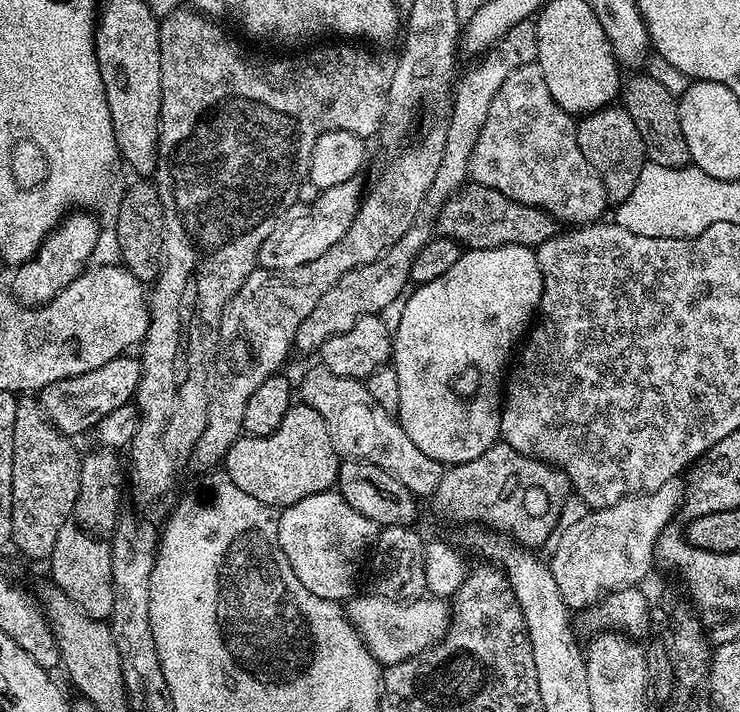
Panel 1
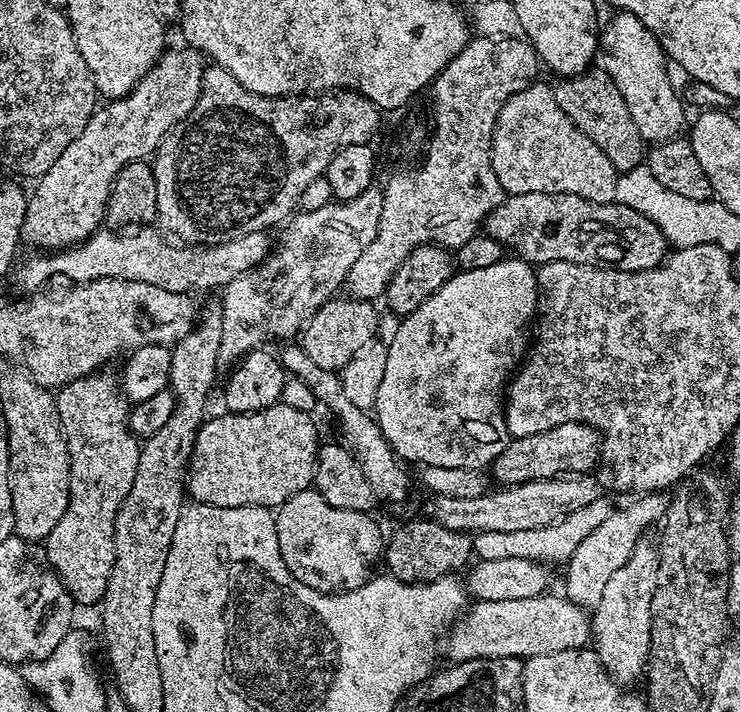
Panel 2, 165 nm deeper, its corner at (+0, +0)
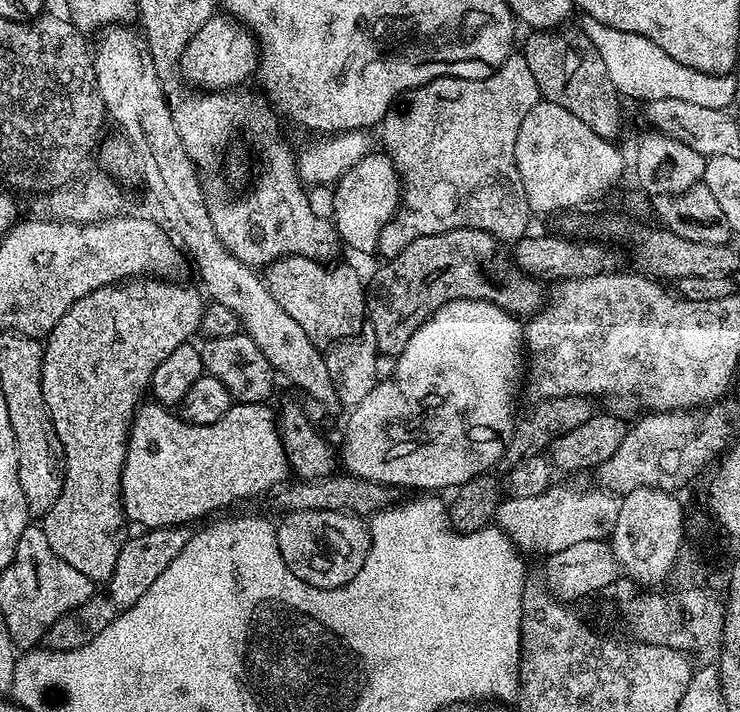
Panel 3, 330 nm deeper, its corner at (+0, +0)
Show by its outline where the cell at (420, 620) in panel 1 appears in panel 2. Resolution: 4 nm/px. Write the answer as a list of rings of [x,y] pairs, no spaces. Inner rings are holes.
[[[552,595],[514,598],[510,602],[475,601],[447,633],[449,661],[549,656],[555,652],[585,647],[592,640],[589,613],[569,600],[567,595]]]

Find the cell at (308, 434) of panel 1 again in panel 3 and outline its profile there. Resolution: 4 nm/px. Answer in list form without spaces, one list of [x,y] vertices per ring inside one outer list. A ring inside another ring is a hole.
[[[159,402],[148,403],[141,403],[133,415],[120,483],[120,505],[124,507],[125,517],[131,523],[133,520],[141,524],[141,529],[184,526],[189,523],[187,520],[211,517],[216,514],[211,512],[219,508],[228,508],[239,500],[248,500],[263,492],[271,493],[289,479],[290,469],[280,441],[278,420],[267,403],[233,403],[230,411],[213,424],[190,424],[177,413],[176,417],[171,407]]]

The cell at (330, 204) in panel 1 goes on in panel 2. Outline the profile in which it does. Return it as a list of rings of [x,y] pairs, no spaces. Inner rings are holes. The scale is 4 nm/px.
[[[136,226],[131,230],[101,230],[83,244],[67,250],[56,250],[51,254],[32,254],[20,268],[20,284],[25,293],[32,294],[45,287],[51,276],[65,276],[68,282],[83,282],[98,278],[137,280],[162,286],[185,294],[208,292],[211,288],[223,289],[236,276],[257,268],[268,259],[274,248],[274,240],[267,231],[242,234],[224,244],[197,246],[173,242],[163,231],[152,226]],[[168,240],[169,241],[168,241]],[[172,243],[172,244],[171,244]]]

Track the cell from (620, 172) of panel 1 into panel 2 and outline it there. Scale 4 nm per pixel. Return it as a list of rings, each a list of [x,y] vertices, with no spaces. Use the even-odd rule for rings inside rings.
[[[596,66],[587,72],[581,72],[579,76],[569,76],[559,81],[560,85],[552,88],[554,98],[558,106],[610,158],[610,162],[616,167],[617,173],[629,172],[641,167],[646,160],[646,141],[644,133],[638,130],[634,118],[630,118],[630,106],[628,100],[622,98],[622,90],[614,86],[614,78],[603,67]]]

